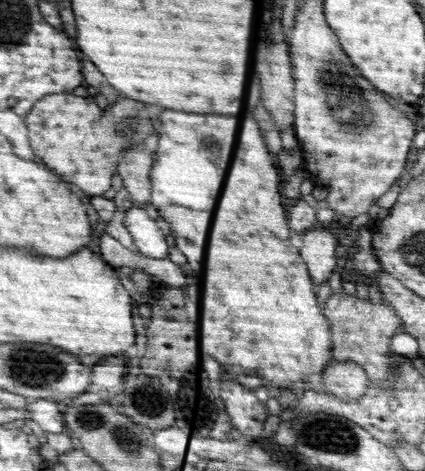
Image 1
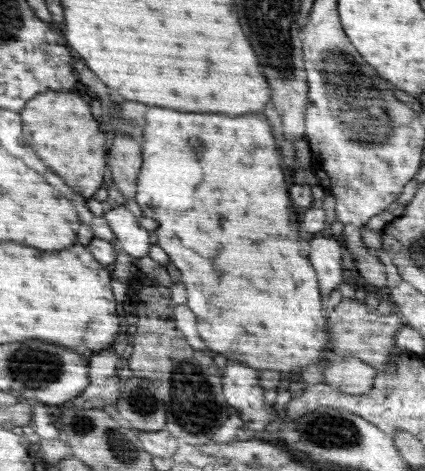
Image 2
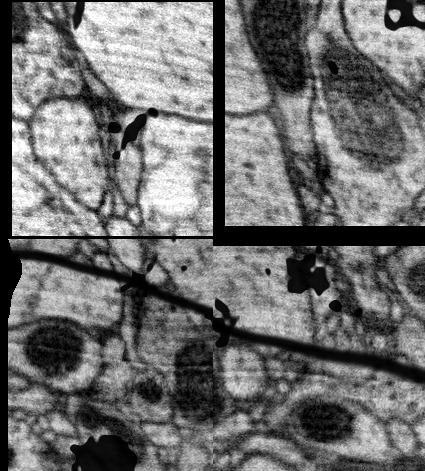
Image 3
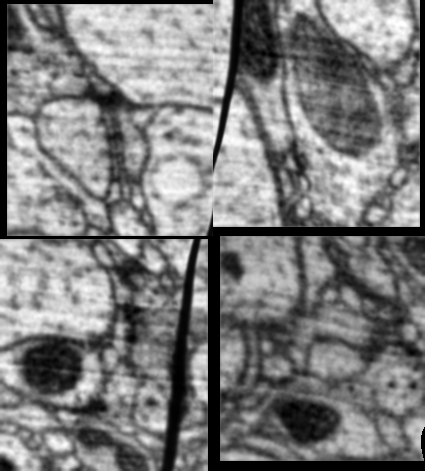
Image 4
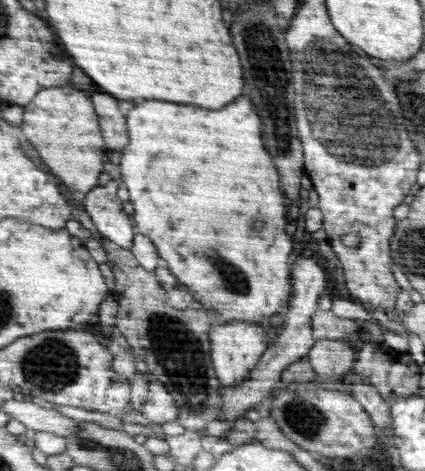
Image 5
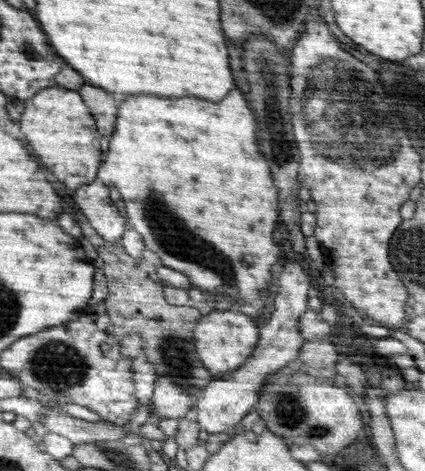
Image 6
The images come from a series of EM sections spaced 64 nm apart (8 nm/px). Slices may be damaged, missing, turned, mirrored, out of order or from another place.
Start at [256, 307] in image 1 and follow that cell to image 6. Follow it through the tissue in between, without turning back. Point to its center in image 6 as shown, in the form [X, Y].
[199, 192]

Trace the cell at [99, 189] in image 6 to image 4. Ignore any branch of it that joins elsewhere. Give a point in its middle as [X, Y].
[128, 223]

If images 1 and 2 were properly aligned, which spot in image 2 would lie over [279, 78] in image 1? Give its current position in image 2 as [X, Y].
[294, 82]

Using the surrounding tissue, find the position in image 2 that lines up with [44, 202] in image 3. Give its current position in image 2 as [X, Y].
[35, 187]

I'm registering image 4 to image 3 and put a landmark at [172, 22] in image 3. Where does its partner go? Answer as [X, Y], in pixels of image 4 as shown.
[190, 18]

